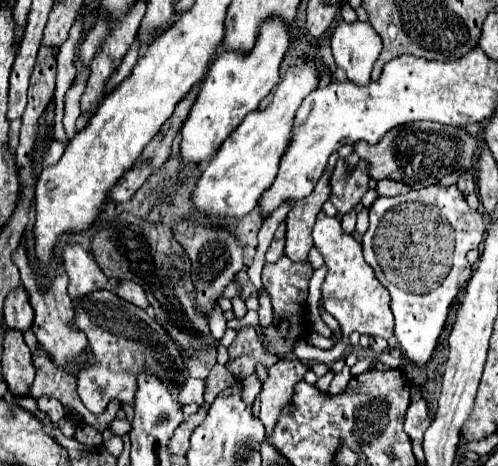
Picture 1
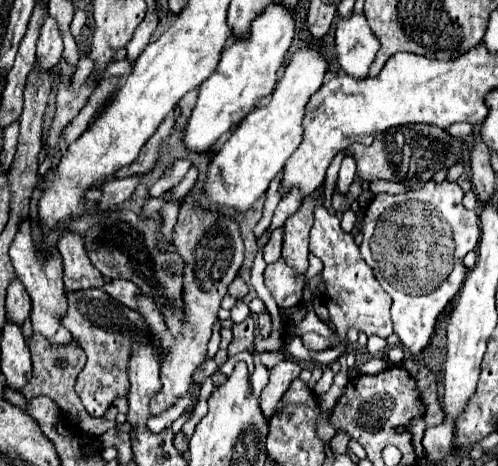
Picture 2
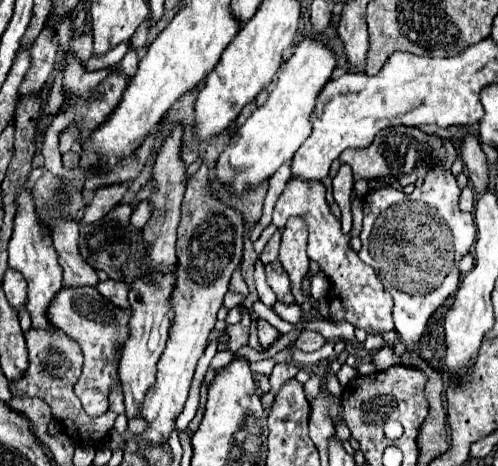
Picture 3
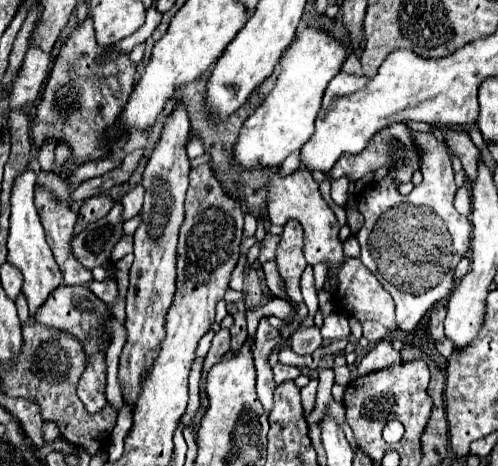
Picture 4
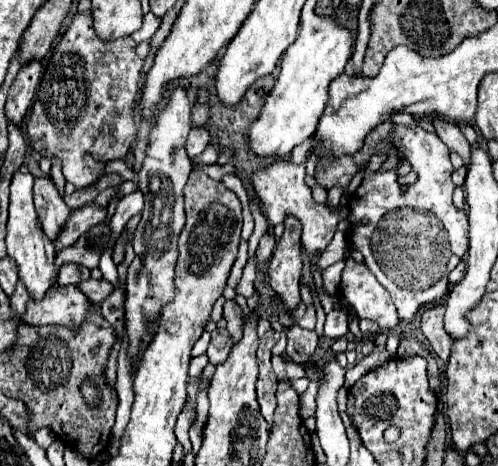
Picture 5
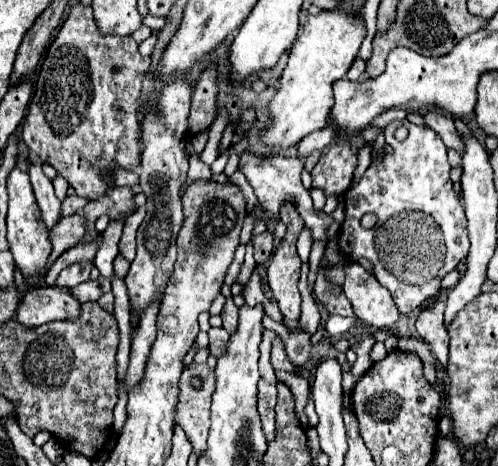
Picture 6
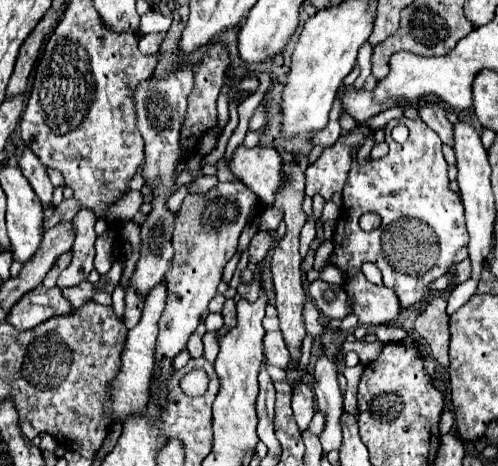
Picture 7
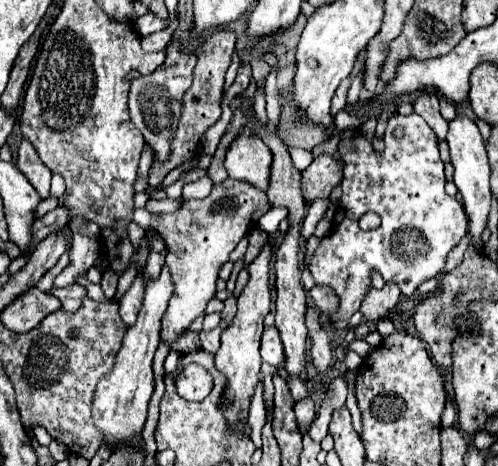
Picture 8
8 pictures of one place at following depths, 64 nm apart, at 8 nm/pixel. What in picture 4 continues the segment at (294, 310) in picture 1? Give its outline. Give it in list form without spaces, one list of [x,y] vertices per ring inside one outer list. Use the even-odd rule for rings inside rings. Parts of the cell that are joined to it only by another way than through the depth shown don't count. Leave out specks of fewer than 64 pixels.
[[[266,262],[266,264],[262,266],[262,270],[264,270],[264,278],[266,278],[266,284],[268,284],[268,288],[272,290],[272,294],[278,296],[278,298],[282,298],[282,300],[288,300],[284,282],[280,280],[280,272],[278,272],[278,268],[276,268],[276,262]]]

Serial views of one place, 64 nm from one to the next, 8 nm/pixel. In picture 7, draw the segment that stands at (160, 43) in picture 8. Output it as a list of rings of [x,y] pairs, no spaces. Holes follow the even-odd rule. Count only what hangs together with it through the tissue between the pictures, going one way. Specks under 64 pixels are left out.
[[[146,34],[140,38],[140,52],[142,54],[156,54],[164,34]]]

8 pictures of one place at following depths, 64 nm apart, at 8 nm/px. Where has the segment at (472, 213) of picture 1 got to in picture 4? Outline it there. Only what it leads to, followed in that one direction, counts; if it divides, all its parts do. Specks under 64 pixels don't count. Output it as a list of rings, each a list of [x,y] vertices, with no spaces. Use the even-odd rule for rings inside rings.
[[[416,132],[414,142],[422,150],[422,184],[414,186],[414,190],[408,196],[402,196],[398,192],[390,176],[366,186],[358,200],[358,210],[364,214],[364,226],[356,234],[362,248],[362,264],[366,264],[380,280],[380,284],[392,294],[396,302],[396,324],[398,330],[402,330],[404,334],[414,334],[426,312],[434,308],[438,300],[446,298],[452,292],[454,272],[444,268],[442,262],[460,262],[472,246],[472,222],[466,216],[458,214],[454,208],[454,194],[458,188],[454,184],[452,162],[448,158],[446,148],[436,140],[434,134]]]

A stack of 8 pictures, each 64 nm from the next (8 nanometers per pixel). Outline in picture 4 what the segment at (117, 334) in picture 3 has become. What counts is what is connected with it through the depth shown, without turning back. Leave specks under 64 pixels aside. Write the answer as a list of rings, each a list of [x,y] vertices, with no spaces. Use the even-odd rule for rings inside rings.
[[[60,286],[48,296],[44,306],[38,308],[36,322],[64,330],[82,342],[86,350],[86,370],[78,382],[78,398],[88,412],[100,412],[100,408],[106,406],[106,350],[110,344],[106,328],[112,322],[108,304],[96,298],[96,294],[88,290],[88,286]]]

